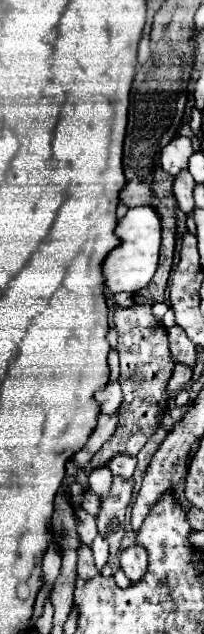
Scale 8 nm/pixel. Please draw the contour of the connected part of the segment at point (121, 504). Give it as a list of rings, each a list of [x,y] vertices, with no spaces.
[[[108,495],[108,497],[102,499],[100,509],[102,511],[96,517],[98,533],[108,541],[110,555],[116,555],[120,551],[120,541],[122,541],[122,535],[124,535],[124,519],[126,519],[128,503]]]

